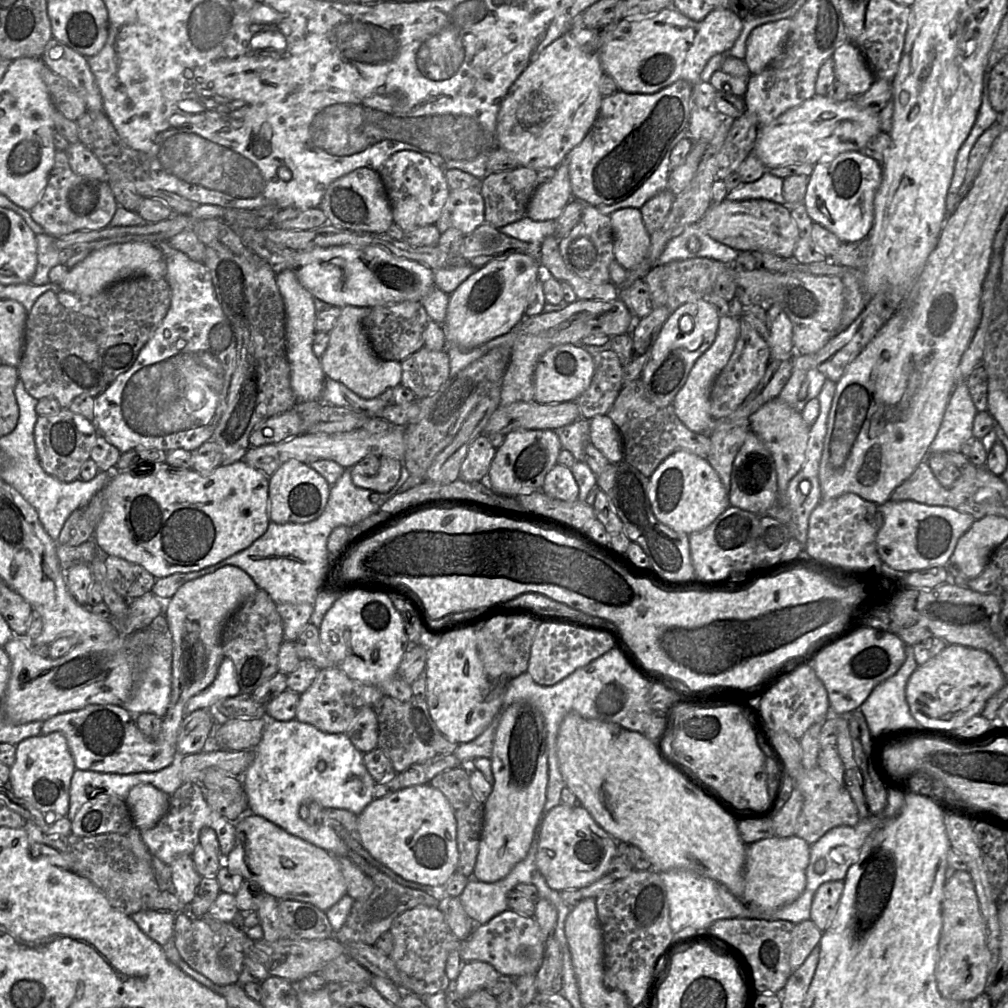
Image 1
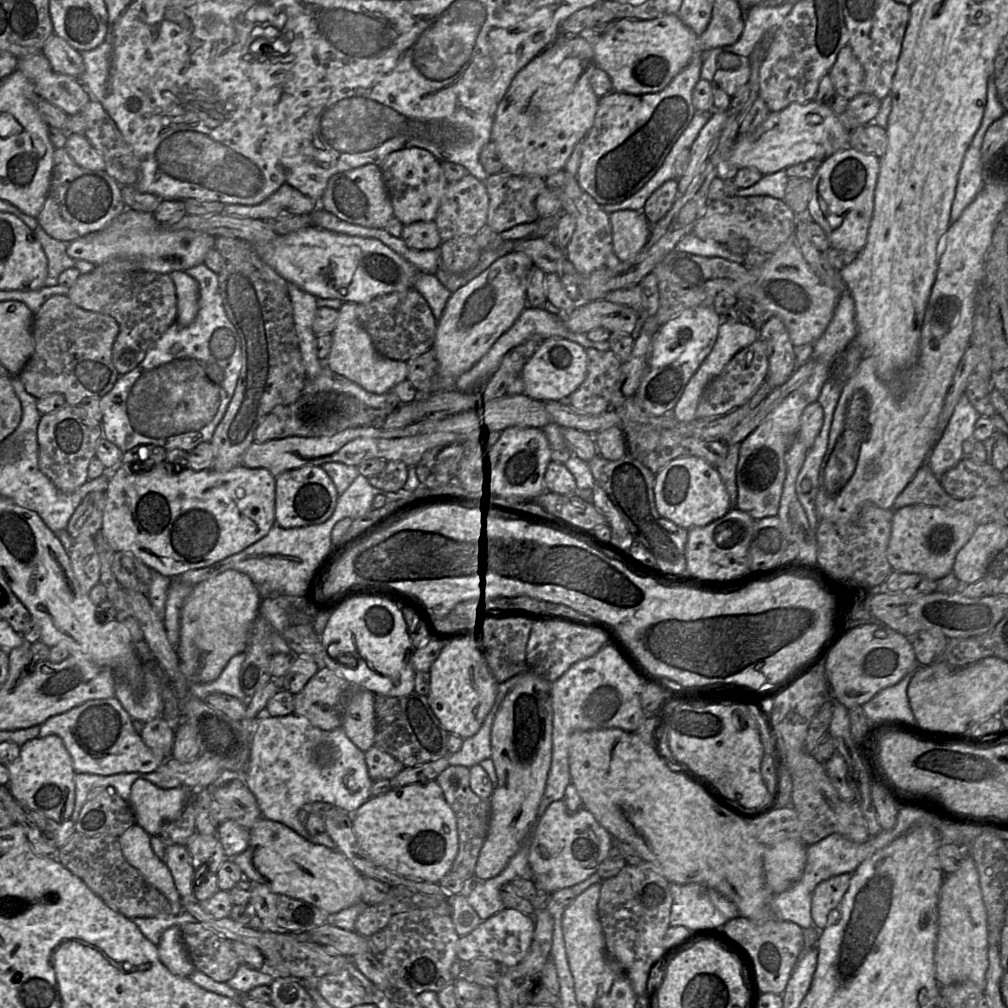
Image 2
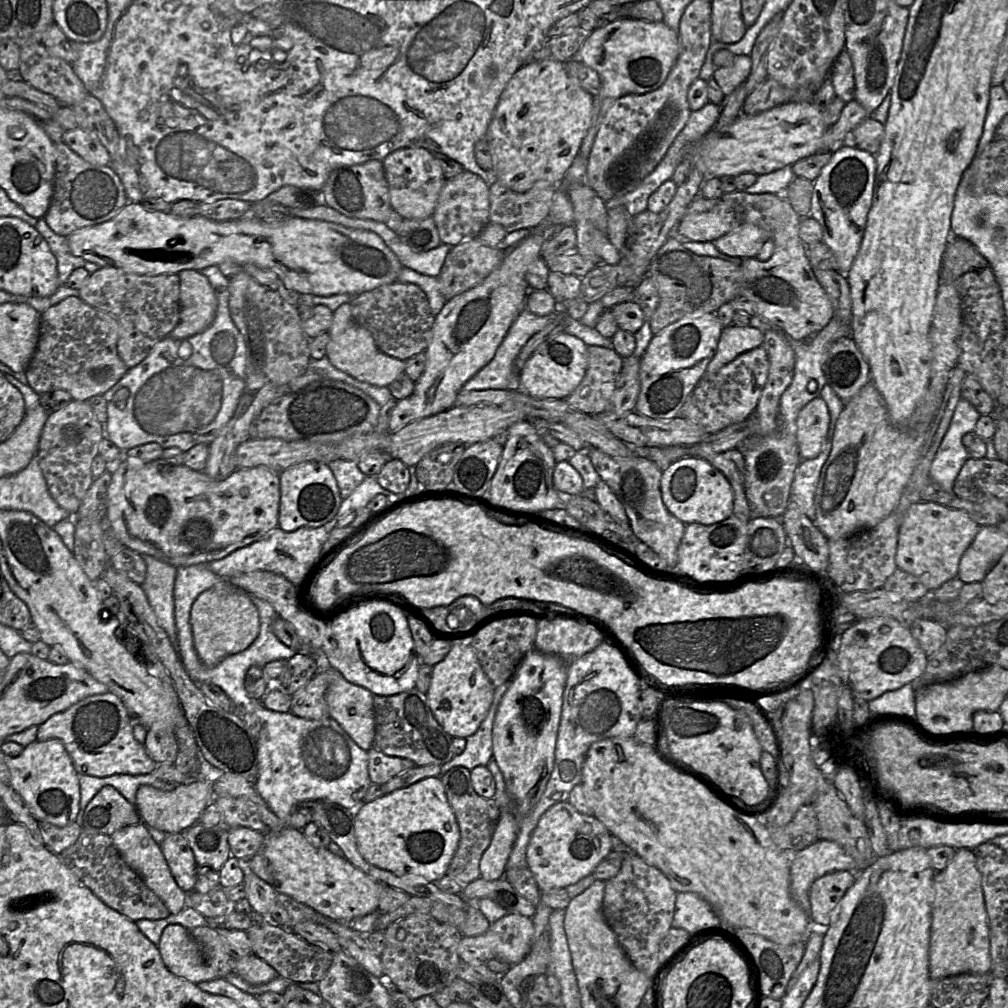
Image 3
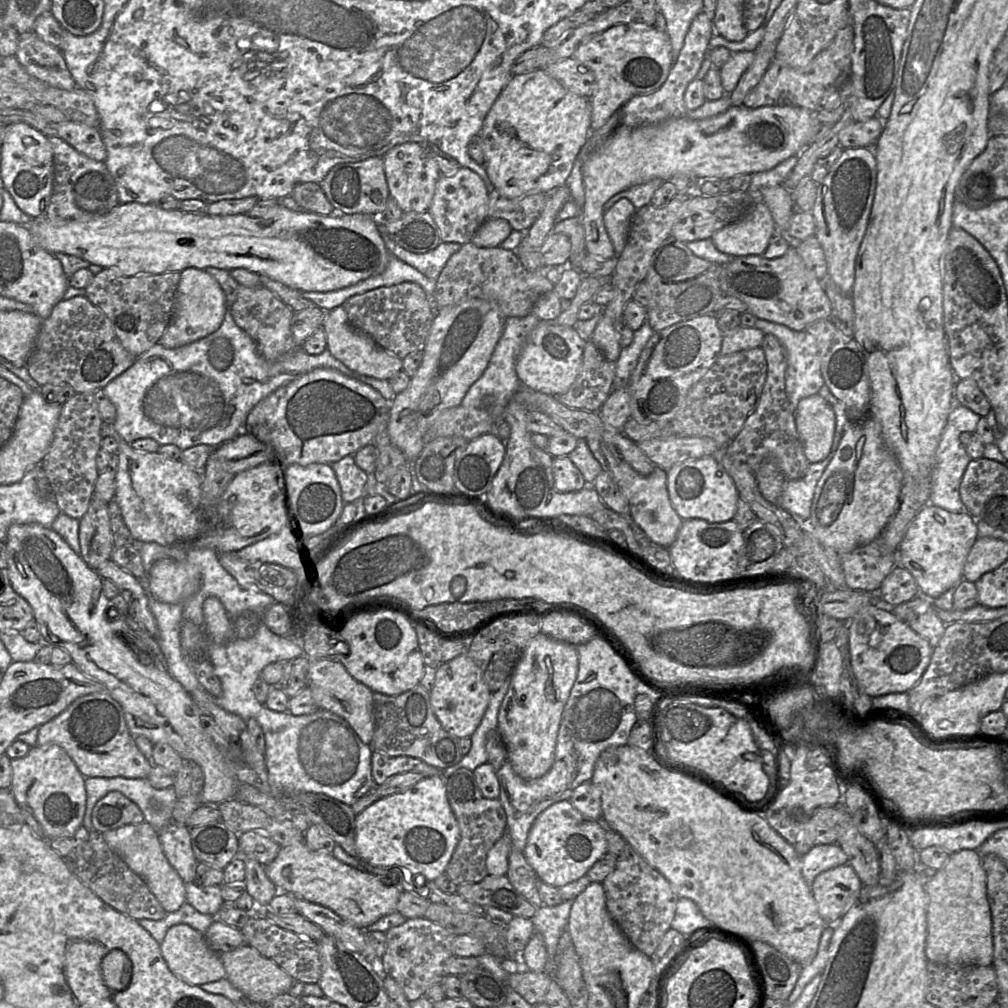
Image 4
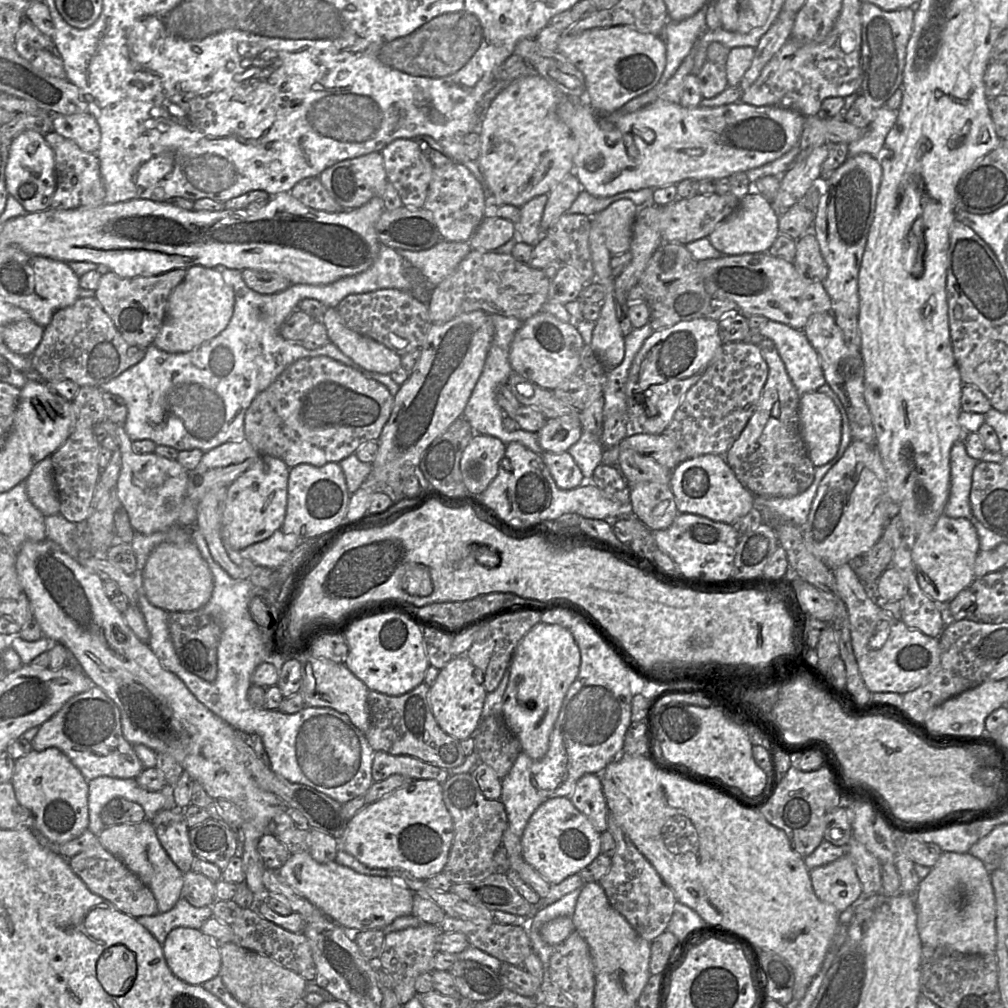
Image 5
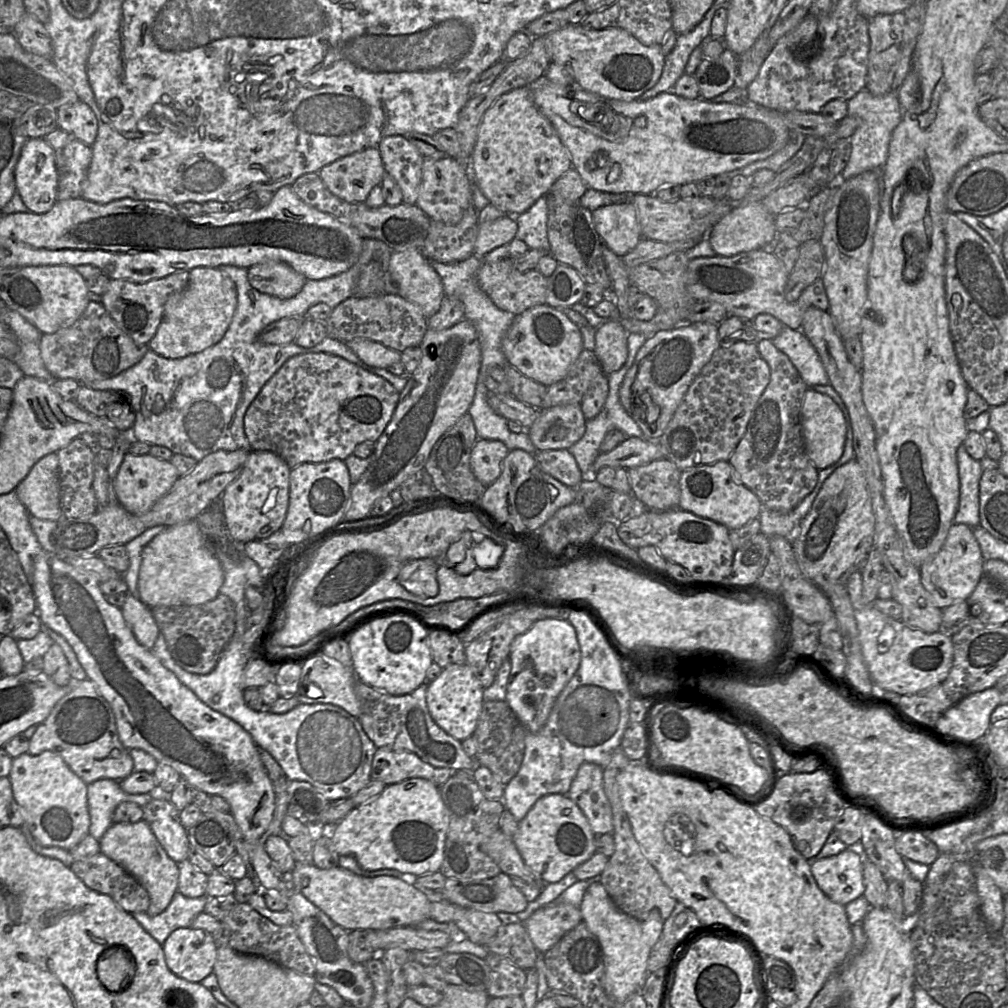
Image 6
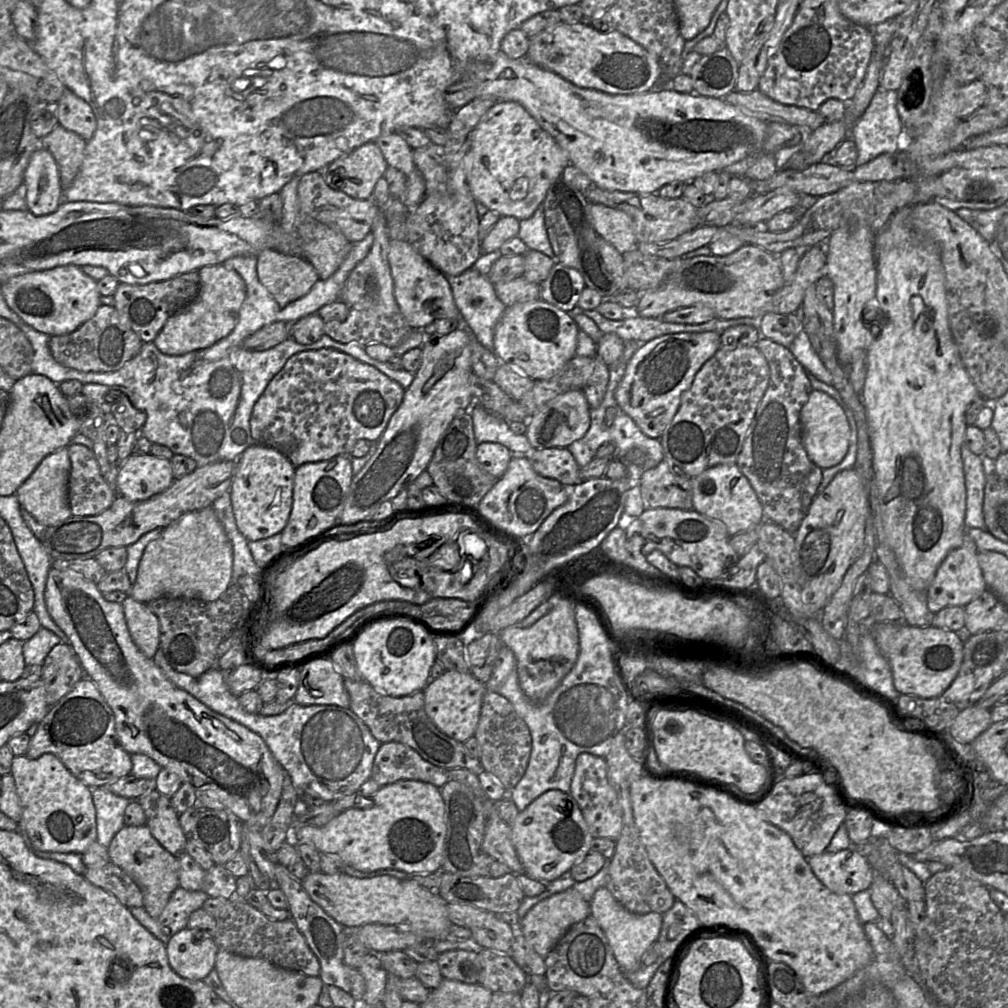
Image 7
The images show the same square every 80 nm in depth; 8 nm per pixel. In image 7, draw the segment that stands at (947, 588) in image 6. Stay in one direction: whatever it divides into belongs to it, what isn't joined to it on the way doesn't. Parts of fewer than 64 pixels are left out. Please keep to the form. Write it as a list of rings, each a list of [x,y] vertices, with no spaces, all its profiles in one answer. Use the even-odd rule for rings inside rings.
[[[966,529],[963,544],[947,554],[926,590],[927,606],[933,614],[949,606],[965,607],[988,589],[977,560],[977,552],[976,544]]]

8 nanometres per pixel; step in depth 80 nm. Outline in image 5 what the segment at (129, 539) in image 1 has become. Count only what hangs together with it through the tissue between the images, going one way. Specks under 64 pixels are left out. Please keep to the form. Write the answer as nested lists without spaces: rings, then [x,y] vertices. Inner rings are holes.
[[[106,418],[98,424],[106,429],[121,452],[122,465],[115,489],[135,532],[150,535],[177,525],[190,471],[177,460],[170,460],[155,453],[136,453],[123,425]],[[260,454],[255,463],[227,487],[222,526],[224,537],[233,549],[241,551],[281,529],[286,515],[289,470],[281,459]]]

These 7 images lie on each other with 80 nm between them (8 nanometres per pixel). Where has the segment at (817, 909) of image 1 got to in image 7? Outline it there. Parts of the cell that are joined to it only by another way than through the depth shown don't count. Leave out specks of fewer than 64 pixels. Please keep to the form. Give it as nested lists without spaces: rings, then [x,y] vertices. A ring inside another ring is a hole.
[[[851,844],[849,848],[836,853],[825,851],[807,858],[808,864],[815,876],[825,887],[836,894],[853,896],[858,892],[868,890],[876,874],[865,857],[859,854],[853,846],[854,845]]]

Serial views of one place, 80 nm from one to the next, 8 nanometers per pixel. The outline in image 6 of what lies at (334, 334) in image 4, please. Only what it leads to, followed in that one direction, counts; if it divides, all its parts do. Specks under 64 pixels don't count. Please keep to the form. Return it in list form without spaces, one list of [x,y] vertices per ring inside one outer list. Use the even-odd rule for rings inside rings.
[[[358,338],[347,342],[347,346],[367,365],[388,369],[401,360],[401,353],[380,342]]]

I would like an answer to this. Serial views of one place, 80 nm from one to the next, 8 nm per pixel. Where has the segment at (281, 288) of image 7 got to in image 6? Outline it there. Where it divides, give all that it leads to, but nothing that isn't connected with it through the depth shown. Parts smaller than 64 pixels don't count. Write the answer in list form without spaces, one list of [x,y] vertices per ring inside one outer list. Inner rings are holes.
[[[267,261],[248,268],[248,280],[259,292],[289,299],[297,295],[307,279],[283,262]]]

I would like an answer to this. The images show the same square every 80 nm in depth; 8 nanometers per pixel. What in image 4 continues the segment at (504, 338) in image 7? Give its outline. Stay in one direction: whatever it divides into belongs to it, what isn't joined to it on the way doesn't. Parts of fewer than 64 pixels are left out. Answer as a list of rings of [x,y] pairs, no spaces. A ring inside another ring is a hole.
[[[541,321],[529,334],[516,362],[516,374],[521,384],[552,396],[565,393],[581,370],[586,343],[574,327]]]

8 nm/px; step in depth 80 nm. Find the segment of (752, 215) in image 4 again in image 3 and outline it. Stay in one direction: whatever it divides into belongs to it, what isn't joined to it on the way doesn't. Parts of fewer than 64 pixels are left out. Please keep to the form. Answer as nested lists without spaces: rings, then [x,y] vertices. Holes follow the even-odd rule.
[[[746,224],[712,242],[715,247],[728,256],[755,258],[764,243],[770,239],[767,232],[759,227]]]

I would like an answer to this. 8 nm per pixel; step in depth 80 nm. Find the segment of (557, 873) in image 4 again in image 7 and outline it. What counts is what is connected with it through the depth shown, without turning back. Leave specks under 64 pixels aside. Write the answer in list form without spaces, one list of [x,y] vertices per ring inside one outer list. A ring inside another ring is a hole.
[[[549,790],[520,811],[511,825],[511,839],[525,874],[545,883],[569,872],[590,851],[592,835],[577,801],[570,793]]]

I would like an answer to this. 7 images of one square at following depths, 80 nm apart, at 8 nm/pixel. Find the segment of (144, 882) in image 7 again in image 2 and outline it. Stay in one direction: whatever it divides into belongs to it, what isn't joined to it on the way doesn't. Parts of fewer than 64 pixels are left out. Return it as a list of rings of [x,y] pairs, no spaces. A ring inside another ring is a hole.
[[[135,824],[120,835],[118,840],[126,861],[167,898],[172,914],[178,915],[182,912],[183,901],[168,866],[154,853],[150,837],[141,826]]]

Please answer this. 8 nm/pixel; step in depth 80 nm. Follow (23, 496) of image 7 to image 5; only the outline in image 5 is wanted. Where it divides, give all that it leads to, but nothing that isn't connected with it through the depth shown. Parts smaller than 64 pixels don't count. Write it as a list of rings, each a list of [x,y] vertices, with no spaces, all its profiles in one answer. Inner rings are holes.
[[[51,457],[37,463],[25,479],[31,503],[46,517],[60,513]]]

